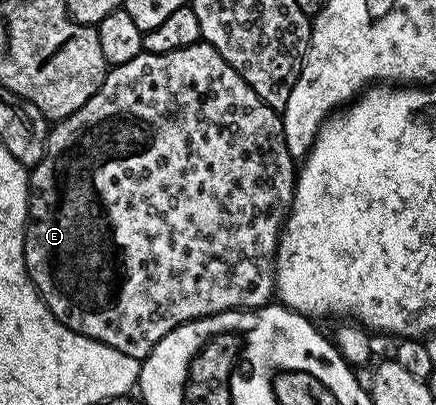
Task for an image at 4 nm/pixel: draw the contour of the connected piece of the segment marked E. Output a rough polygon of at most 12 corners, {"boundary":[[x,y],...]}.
{"boundary":[[205,41],[111,66],[26,268],[139,361],[265,307],[282,116]]}

